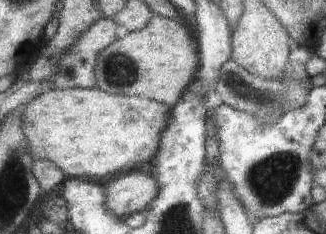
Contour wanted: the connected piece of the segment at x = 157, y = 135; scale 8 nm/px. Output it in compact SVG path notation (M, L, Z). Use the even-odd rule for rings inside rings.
M57 88L52 91L47 91L43 96L36 98L33 101L33 104L21 106L21 108L18 108L17 113L23 113L26 116L27 136L30 138L32 153L35 158L54 160L63 170L66 170L67 174L73 179L89 176L89 178L101 178L101 180L105 180L105 178L115 176L115 174L119 174L119 172L130 172L136 170L137 166L145 164L145 162L153 162L153 160L158 157L162 147L162 136L173 122L172 112L174 112L174 108L175 107L172 107L170 104L149 97L109 94L108 92L103 92L103 90L99 88Z

